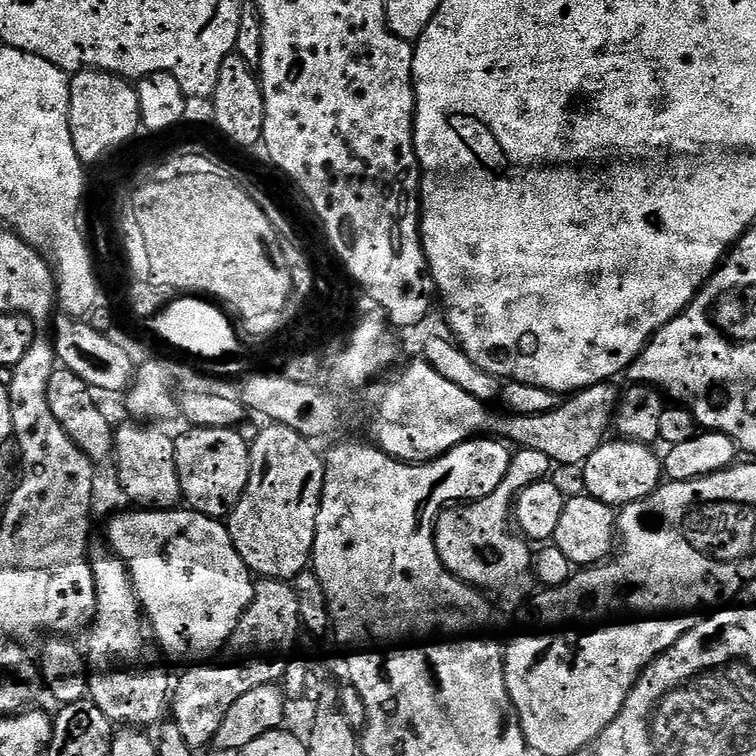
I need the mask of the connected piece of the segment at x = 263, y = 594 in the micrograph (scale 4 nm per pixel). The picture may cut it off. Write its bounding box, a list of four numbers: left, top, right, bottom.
[170,579,301,750]

